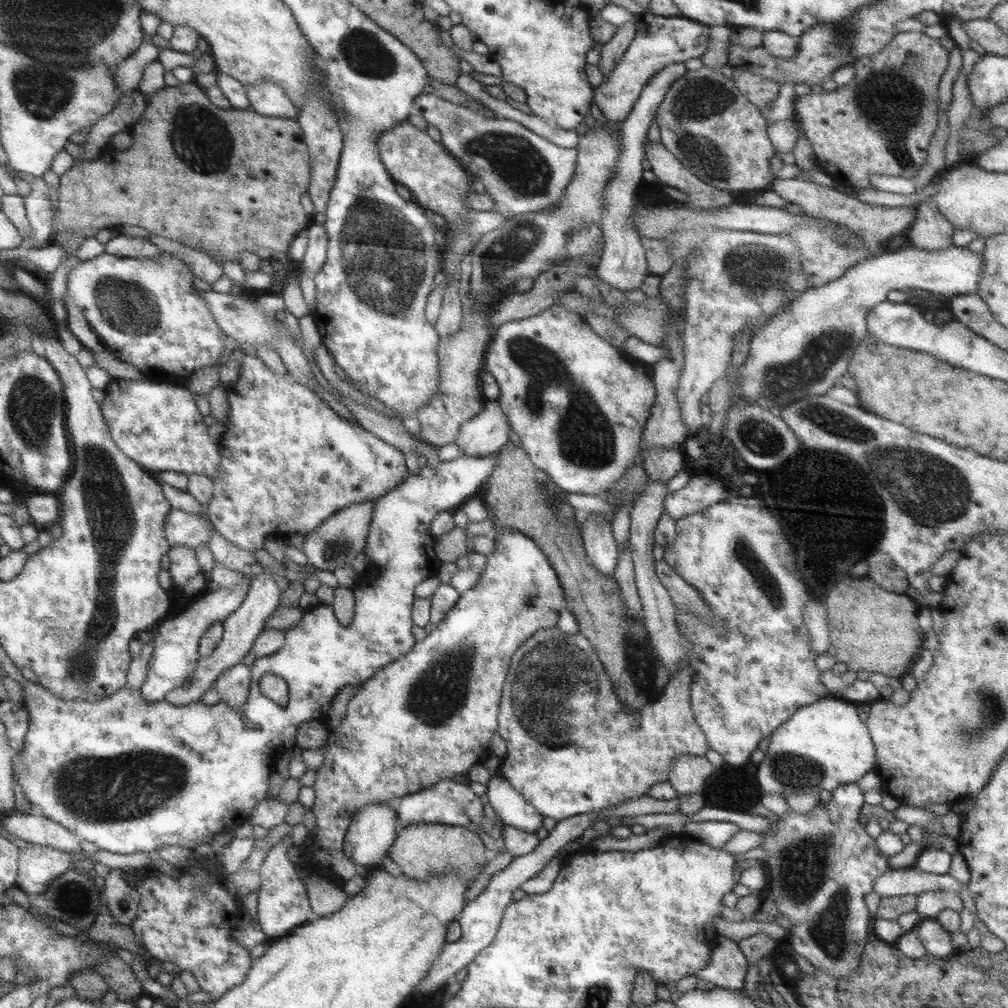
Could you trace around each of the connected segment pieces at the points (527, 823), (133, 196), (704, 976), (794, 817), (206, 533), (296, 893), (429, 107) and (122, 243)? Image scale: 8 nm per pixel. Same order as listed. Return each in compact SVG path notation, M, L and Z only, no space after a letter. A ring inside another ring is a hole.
M500 771L492 773L485 794L504 825L512 825L533 833L543 826L543 814L516 790Z
M196 82L181 83L178 87L166 86L151 95L148 106L142 116L130 129L133 136L133 145L125 151L104 150L102 156L96 160L76 160L70 170L60 177L59 205L53 207L53 236L55 237L62 229L74 229L87 240L99 228L116 228L125 224L146 228L148 232L181 240L183 236L197 242L199 250L218 260L239 261L242 252L251 255L257 253L258 248L268 248L271 252L289 252L292 242L302 229L308 228L313 222L312 217L306 214L300 203L304 193L308 193L311 181L311 152L305 143L305 134L296 118L262 116L253 109L230 109L218 108L208 98L204 89Z
M718 936L710 962L697 972L696 977L726 989L740 990L746 982L748 967L748 959L739 945L724 936Z
M857 782L840 785L838 788L833 790L831 801L826 803L820 802L810 814L798 814L788 807L785 812L779 814L779 817L781 818L780 821L770 821L772 824L770 830L760 833L763 836L763 844L761 844L760 847L763 847L765 850L770 852L770 857L767 860L764 860L764 866L768 872L771 886L767 898L770 897L770 899L773 899L778 908L779 914L792 921L792 928L788 930L787 934L791 948L796 953L800 954L800 956L804 956L806 960L809 960L815 968L825 970L828 974L831 974L837 982L840 979L847 980L847 978L851 978L860 966L860 959L864 952L864 948L866 947L866 943L868 942L868 930L872 928L874 919L874 915L870 914L868 911L864 902L864 897L874 892L874 880L878 880L878 878L882 877L883 874L886 874L888 870L892 870L890 865L888 865L888 856L879 851L877 839L870 837L870 835L864 831L864 825L858 821L860 810L862 806L864 806L864 793L865 792L859 788Z
M205 507L203 515L173 508L166 516L164 534L171 546L179 544L194 549L209 546L214 528Z
M293 826L292 832L288 834L288 838L284 838L282 842L275 844L266 855L264 859L264 863L260 866L260 876L262 876L262 887L260 887L258 893L258 918L260 923L260 928L262 931L266 933L266 937L268 940L278 940L279 938L284 938L286 935L290 935L292 931L296 928L303 926L306 922L308 922L308 914L312 912L310 907L310 902L308 900L308 894L306 894L306 886L304 886L303 880L300 879L298 872L296 870L297 866L292 865L290 861L287 859L287 852L288 849L292 846L292 833L293 833Z
M422 93L415 98L416 114L422 116L441 132L441 143L450 154L459 160L471 174L472 180L479 180L484 185L486 194L495 200L492 211L502 213L506 218L526 213L546 212L548 209L559 207L559 200L572 182L577 161L577 148L562 148L552 144L546 138L538 136L529 128L515 120L496 116L487 118L471 107L458 106L449 100L440 98L436 93Z
M131 235L112 236L107 243L104 243L104 250L111 255L119 257L151 257L163 252L155 244L152 244L146 237L134 237Z

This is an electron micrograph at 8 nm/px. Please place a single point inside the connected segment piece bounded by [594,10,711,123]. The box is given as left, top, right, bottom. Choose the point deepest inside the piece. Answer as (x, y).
(659, 41)

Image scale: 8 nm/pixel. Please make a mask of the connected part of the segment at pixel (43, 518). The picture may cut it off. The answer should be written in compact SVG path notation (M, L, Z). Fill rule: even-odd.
M38 492L25 500L24 504L30 514L30 523L38 530L44 530L52 524L60 522L61 510L59 510L59 498L57 493Z

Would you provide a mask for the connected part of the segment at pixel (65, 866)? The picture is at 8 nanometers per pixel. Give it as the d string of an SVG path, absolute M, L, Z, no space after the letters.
M28 843L26 848L19 852L19 869L17 873L17 887L24 893L42 894L50 887L54 879L62 876L70 870L72 853L65 853L49 846Z

